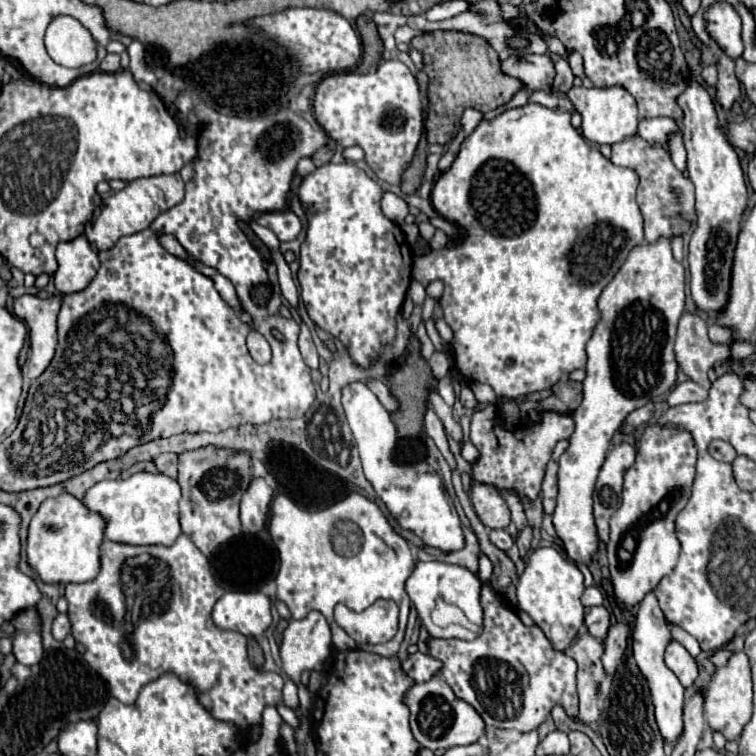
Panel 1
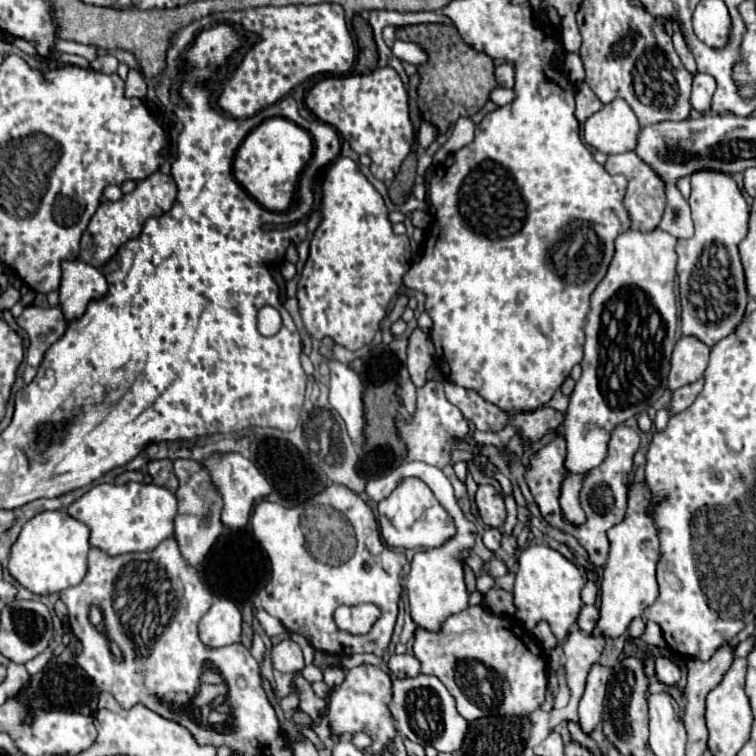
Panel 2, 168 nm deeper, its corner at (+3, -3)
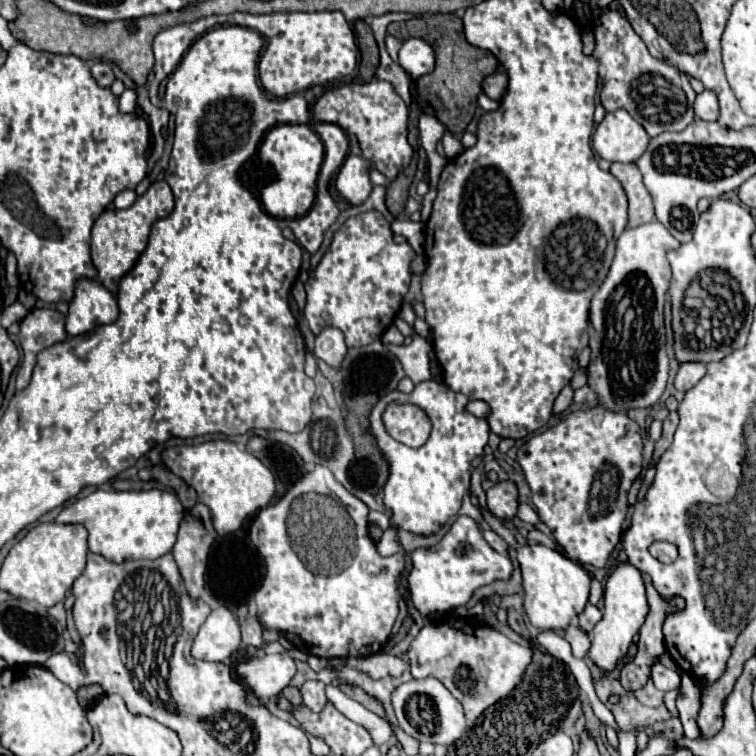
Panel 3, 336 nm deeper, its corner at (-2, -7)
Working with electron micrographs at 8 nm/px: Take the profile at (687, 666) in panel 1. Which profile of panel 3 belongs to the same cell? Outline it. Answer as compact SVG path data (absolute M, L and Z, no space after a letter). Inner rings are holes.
M655 662L653 668L651 668L651 678L653 678L653 684L663 690L663 692L669 692L669 690L677 690L679 684L681 684L681 678L679 678L679 672L677 670L671 670L671 668L665 668L661 662Z

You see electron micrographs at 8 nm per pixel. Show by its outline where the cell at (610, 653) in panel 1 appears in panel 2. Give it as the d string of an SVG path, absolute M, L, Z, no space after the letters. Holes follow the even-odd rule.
M596 664L596 668L592 668L592 672L588 674L588 684L586 684L586 692L580 700L580 710L578 710L578 726L584 734L592 734L600 722L602 716L602 708L604 708L604 694L606 694L606 682L608 682L610 670Z

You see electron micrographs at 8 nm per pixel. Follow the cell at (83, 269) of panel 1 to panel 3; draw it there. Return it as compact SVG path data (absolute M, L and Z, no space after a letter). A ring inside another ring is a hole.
M79 278L75 282L75 296L69 302L65 330L69 336L79 336L95 326L111 324L119 316L115 296L99 282L91 278Z

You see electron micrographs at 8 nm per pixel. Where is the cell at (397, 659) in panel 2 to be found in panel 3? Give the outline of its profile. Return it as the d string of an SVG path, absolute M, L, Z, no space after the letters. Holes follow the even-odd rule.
M385 652L367 656L367 658L349 658L349 666L357 668L361 672L367 672L375 680L385 678L385 676L399 678L409 668L403 658L393 656L393 654L385 654Z

